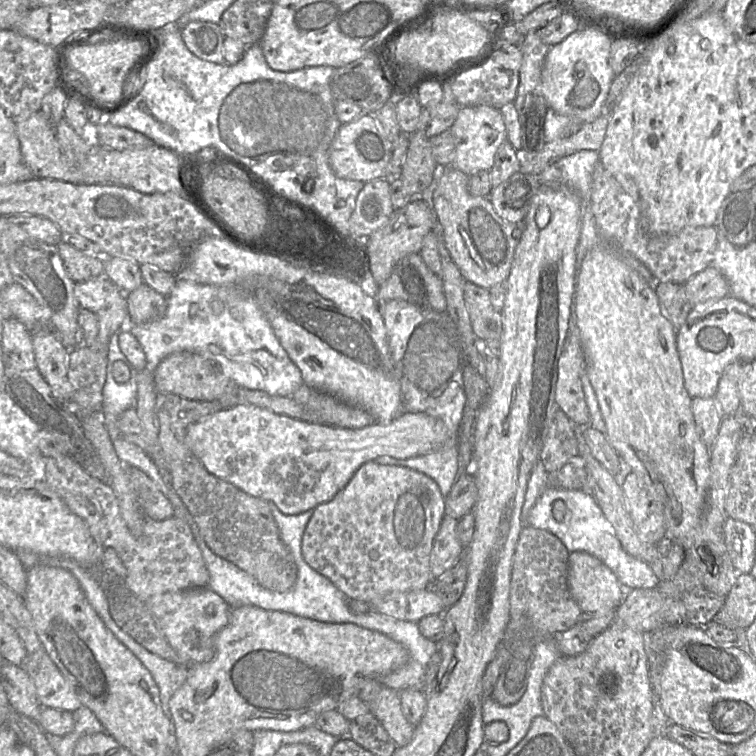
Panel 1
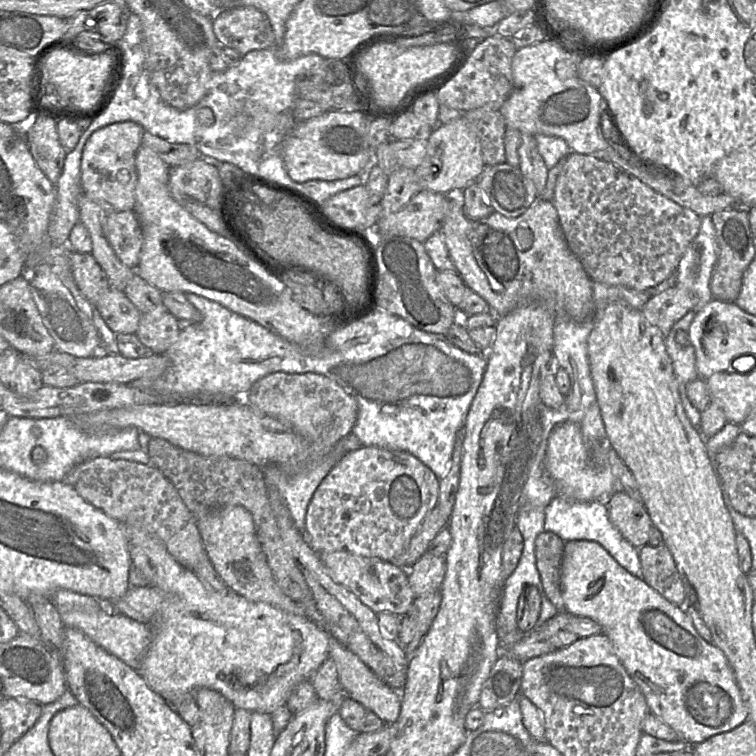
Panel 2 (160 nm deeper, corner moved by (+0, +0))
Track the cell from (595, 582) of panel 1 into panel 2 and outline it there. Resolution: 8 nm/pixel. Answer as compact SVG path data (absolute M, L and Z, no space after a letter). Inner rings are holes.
M588 540L565 542L561 565L564 610L596 621L607 636L627 673L641 689L649 712L677 732L689 746L730 732L749 719L734 672L723 651L706 642L695 629L684 608L678 607L623 567L598 543Z

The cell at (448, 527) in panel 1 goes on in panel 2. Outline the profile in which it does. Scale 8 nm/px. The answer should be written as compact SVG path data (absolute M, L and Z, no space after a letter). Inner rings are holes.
M426 551L408 572L408 582L416 598L440 590L446 573L444 556Z

